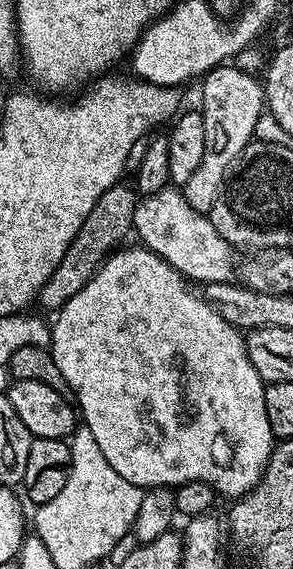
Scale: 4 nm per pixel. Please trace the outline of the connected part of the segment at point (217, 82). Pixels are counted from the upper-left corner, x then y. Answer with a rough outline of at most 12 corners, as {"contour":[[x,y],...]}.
{"contour":[[234,63],[201,78],[204,159],[181,185],[209,214],[255,140],[264,85]]}

